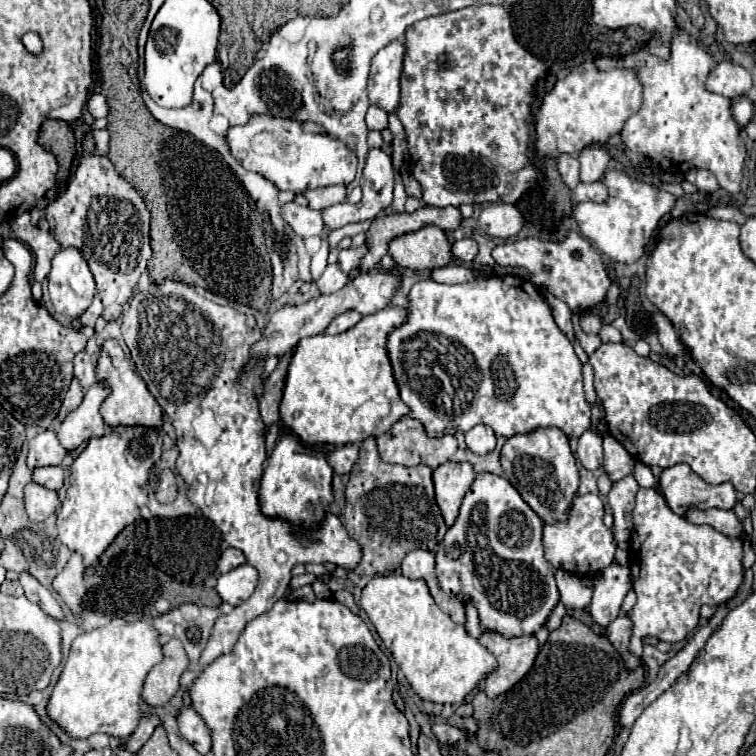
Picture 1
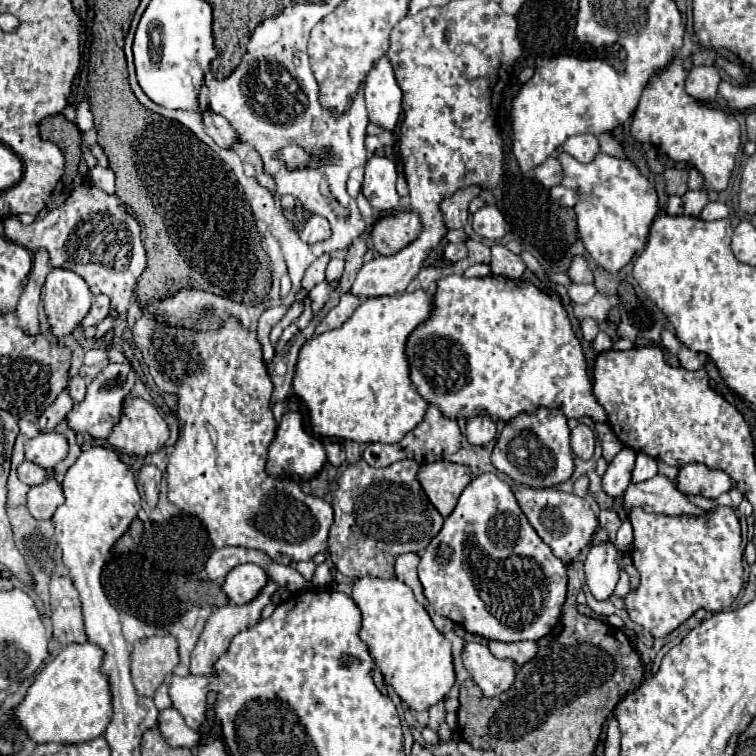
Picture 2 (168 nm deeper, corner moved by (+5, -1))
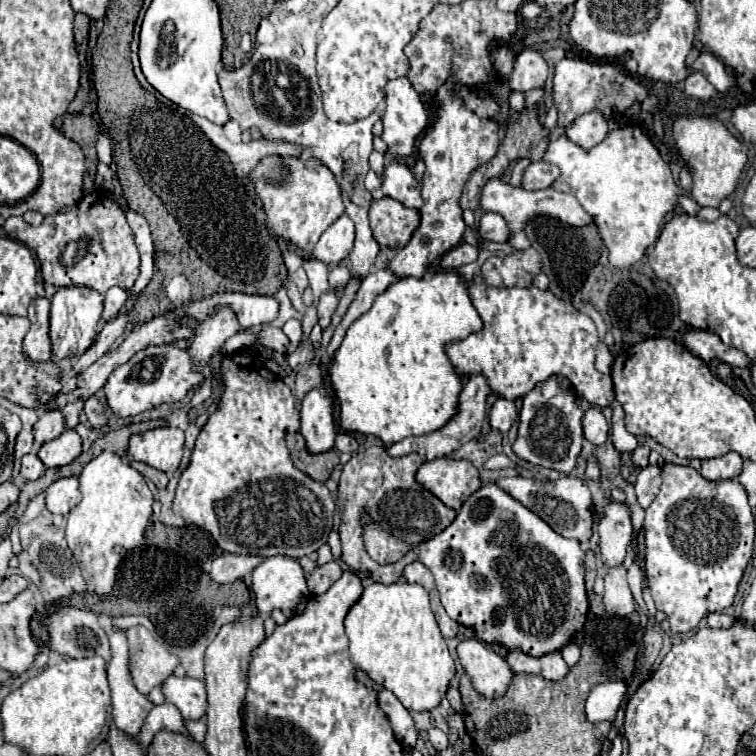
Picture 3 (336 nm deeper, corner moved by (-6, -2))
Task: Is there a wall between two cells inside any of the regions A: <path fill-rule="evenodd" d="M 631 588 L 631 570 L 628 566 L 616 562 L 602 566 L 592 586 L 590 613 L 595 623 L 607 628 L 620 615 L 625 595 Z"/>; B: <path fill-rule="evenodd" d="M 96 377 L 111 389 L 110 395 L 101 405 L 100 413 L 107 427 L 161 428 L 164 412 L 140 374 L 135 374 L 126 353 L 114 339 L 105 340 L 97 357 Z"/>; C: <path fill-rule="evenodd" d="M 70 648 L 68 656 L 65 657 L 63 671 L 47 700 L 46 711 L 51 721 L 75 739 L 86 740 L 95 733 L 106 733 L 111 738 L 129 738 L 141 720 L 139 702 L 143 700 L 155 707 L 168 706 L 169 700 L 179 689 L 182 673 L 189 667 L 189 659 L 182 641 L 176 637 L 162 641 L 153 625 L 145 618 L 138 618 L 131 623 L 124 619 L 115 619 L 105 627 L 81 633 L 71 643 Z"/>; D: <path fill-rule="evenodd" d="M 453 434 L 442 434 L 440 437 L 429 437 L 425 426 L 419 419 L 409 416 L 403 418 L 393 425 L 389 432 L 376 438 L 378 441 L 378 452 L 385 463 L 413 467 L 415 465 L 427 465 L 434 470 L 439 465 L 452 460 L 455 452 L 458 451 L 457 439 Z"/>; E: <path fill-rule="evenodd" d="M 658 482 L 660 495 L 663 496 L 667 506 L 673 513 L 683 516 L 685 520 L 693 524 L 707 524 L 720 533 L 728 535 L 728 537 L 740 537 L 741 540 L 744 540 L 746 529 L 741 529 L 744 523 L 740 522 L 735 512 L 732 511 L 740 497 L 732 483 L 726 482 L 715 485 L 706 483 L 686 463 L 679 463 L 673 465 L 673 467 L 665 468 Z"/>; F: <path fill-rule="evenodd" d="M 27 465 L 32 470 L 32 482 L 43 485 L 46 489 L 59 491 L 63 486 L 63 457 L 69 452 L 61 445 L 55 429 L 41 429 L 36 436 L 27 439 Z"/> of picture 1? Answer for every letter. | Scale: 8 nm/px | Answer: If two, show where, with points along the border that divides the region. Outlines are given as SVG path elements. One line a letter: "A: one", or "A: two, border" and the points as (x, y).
A: one
B: one
C: two, border (162, 641), (160, 647), (162, 653), (161, 660), (144, 677), (140, 692), (142, 699)
D: one
E: two, border (732, 509), (715, 507), (702, 509), (691, 505), (682, 515)
F: two, border (62, 466), (47, 465), (31, 469)

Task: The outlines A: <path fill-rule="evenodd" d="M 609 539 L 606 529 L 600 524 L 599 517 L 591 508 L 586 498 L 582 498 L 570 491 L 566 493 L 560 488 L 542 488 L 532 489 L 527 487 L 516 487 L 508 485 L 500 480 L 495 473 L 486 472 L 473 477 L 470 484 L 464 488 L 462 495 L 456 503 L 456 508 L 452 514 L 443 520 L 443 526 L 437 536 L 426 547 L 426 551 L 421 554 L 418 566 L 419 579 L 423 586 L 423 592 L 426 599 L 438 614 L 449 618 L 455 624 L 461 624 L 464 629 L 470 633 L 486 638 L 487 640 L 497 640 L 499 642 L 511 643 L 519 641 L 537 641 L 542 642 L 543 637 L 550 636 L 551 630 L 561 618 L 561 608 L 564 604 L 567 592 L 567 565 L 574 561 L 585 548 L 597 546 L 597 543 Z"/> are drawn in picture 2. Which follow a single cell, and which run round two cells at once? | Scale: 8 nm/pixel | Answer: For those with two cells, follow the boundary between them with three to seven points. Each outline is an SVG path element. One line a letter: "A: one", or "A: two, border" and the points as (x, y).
A: two, border (515, 489), (516, 500), (527, 521), (551, 551), (567, 564)

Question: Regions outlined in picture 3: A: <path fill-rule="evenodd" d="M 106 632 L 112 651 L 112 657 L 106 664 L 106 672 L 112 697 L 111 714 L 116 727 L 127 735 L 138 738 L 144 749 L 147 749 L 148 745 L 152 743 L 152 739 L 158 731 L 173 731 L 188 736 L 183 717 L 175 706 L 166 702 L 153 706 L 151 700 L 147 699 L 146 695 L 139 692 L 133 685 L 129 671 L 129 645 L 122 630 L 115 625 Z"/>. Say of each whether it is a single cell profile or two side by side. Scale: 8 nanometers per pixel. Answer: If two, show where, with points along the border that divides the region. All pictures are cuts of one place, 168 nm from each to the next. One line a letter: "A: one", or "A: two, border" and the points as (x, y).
A: two, border (153, 706), (146, 714), (138, 730), (138, 737)

